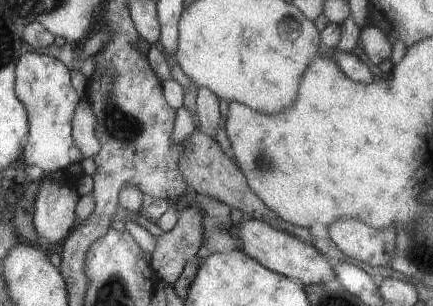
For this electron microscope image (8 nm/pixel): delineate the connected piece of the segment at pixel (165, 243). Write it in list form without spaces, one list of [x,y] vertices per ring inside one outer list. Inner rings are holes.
[[[185,208],[178,213],[178,221],[172,230],[162,235],[154,236],[155,245],[151,254],[149,268],[157,276],[158,281],[164,281],[167,285],[173,285],[182,273],[184,260],[188,256],[195,256],[202,243],[202,212],[198,208]]]

